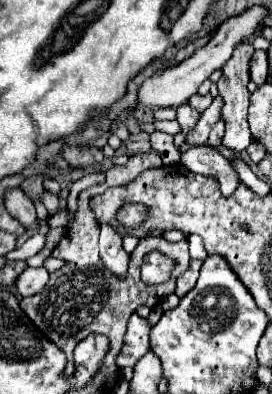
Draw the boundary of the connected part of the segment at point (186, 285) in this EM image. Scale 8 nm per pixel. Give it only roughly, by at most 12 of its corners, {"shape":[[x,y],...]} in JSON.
{"shape":[[200,260],[176,280],[176,294],[184,296],[198,280]]}

